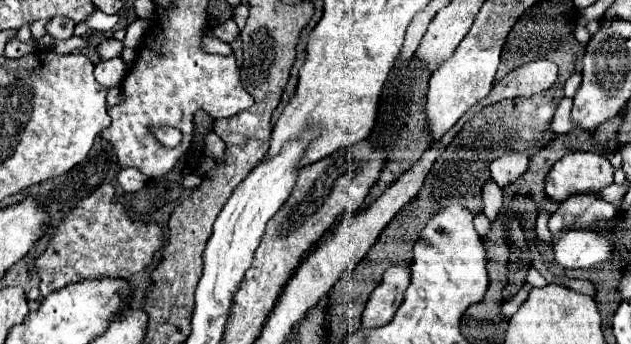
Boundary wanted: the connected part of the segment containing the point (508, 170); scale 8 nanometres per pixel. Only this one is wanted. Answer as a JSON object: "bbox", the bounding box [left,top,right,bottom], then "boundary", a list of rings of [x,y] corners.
{"bbox":[490,153,528,187],"boundary":[[[504,153],[500,159],[496,159],[490,165],[492,179],[498,183],[498,187],[508,187],[518,177],[522,177],[528,169],[528,157],[524,153]]]}

